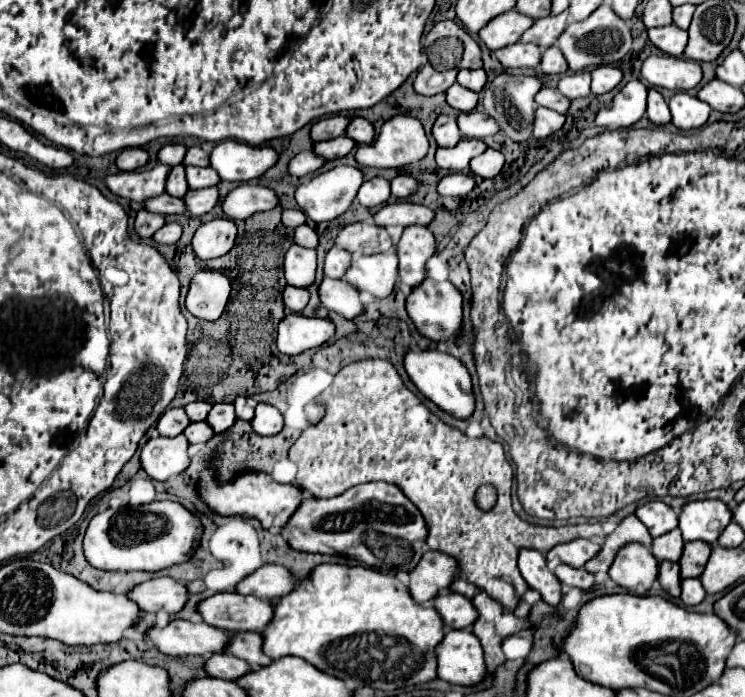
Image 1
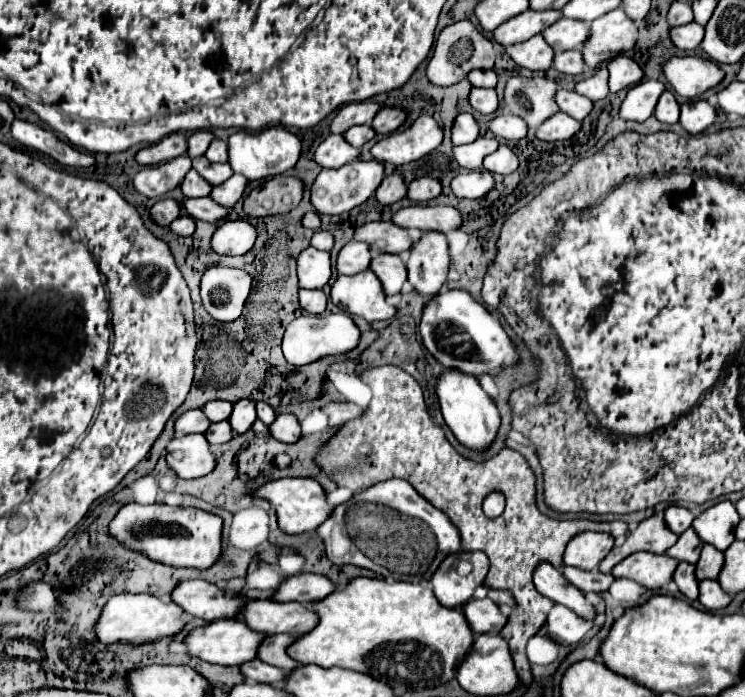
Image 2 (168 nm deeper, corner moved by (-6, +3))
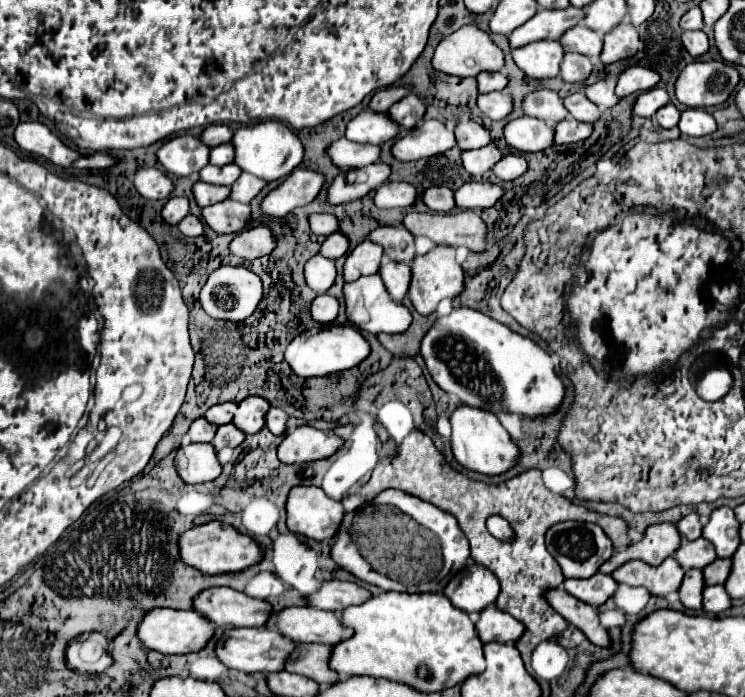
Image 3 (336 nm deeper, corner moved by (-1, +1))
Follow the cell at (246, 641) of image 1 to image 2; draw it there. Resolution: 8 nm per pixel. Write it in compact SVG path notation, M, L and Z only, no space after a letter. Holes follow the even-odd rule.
M269 635L261 643L261 649L257 651L257 657L269 665L279 667L281 671L289 673L297 667L297 663L287 655L287 647L293 643L293 635Z

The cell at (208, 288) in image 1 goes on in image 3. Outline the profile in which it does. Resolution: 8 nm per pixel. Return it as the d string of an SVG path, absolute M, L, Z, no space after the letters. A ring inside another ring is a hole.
M222 265L220 269L216 269L208 277L200 293L200 303L204 311L214 319L226 319L226 321L244 321L256 311L262 299L264 299L262 279L246 267L232 267L232 265Z

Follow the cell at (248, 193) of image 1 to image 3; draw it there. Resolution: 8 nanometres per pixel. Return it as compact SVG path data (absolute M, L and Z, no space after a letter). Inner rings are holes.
M294 169L286 181L268 193L262 201L262 209L274 217L284 217L292 209L308 205L316 199L326 177L310 169Z

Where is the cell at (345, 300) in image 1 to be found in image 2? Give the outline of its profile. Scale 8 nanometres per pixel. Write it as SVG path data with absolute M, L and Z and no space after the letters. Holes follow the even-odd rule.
M361 271L357 275L339 275L337 281L331 287L331 301L345 313L349 315L357 315L363 317L365 321L381 321L381 319L389 319L395 315L395 307L385 303L385 293L381 289L379 279L369 271Z

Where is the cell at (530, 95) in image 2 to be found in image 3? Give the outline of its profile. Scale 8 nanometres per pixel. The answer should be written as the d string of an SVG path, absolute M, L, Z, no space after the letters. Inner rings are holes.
M542 89L542 91L534 91L534 93L526 95L524 113L530 115L530 117L542 119L542 121L546 121L550 125L556 125L562 119L570 117L570 113L564 107L558 93L550 91L550 89Z

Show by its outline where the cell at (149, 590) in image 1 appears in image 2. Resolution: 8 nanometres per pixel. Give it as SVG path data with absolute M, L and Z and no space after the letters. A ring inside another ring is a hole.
M189 579L177 585L171 593L171 601L193 617L215 621L223 617L235 617L239 613L243 597L239 593L227 595L213 583L201 579Z

